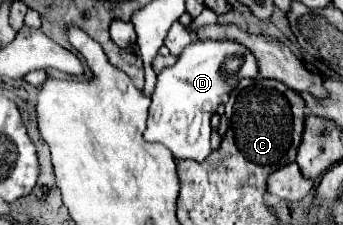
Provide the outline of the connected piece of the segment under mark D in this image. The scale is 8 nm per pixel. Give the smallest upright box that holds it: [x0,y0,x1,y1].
[144,41,258,163]

